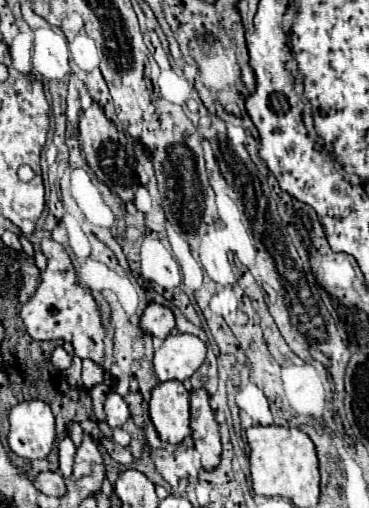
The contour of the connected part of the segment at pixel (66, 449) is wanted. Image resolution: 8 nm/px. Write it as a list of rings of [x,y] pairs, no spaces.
[[[68,433],[58,441],[58,449],[60,449],[60,471],[62,471],[64,477],[70,477],[73,470],[74,449],[76,449],[76,445],[72,443]]]

